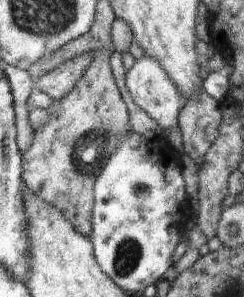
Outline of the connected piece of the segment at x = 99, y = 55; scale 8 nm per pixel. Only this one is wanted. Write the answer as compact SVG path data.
M97 49L91 53L93 59L75 87L46 108L49 121L45 127L34 131L33 143L23 155L23 181L27 189L57 207L75 231L88 238L94 205L93 185L109 155L132 129L127 106L111 74L109 58L112 52Z

